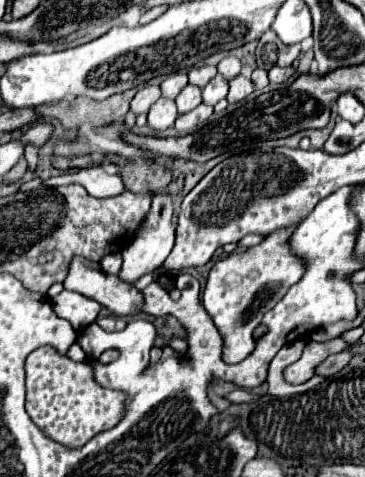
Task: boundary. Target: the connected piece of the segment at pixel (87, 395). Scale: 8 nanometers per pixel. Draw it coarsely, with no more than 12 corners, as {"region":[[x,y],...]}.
{"region":[[52,346],[26,360],[26,412],[82,448],[126,412],[90,362]]}

